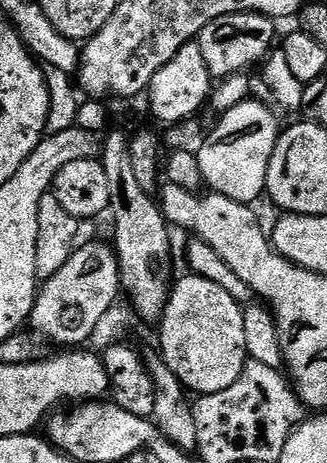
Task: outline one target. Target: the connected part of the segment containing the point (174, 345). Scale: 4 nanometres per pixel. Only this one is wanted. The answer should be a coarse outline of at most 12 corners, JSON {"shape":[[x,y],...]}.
{"shape":[[185,274],[159,321],[163,362],[202,396],[248,360],[244,309]]}

